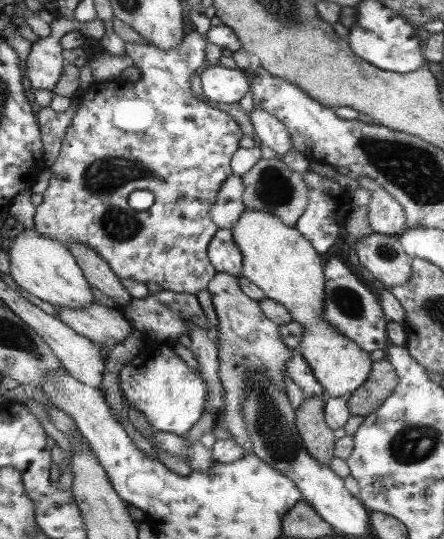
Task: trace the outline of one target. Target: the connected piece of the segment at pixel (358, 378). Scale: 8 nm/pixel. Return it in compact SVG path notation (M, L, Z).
M243 207L239 214L230 230L231 238L241 252L240 275L259 287L265 298L287 307L292 321L301 325L303 334L296 350L323 387L325 398L346 398L367 379L372 361L369 352L339 334L321 316L324 297L321 257L293 226L283 225L271 213Z

